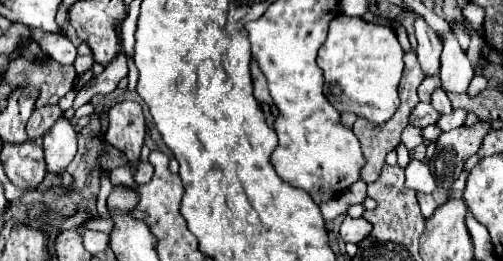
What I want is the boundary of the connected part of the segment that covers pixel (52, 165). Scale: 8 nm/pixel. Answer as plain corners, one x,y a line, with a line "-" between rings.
58,118
52,130
42,136
42,148
48,174
60,178
76,156
76,132
72,124
66,118

